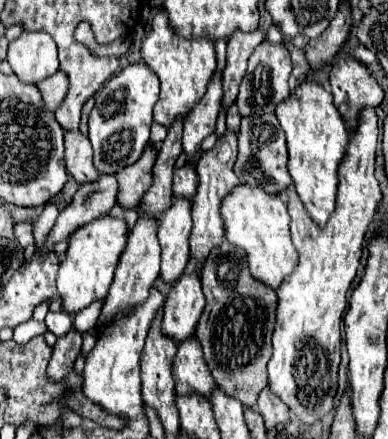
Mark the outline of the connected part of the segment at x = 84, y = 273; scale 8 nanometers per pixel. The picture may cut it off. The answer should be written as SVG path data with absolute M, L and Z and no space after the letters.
M110 216L96 218L88 222L86 226L78 228L70 236L68 240L70 248L64 260L60 262L60 270L56 276L56 288L62 298L62 312L74 316L80 310L84 310L88 304L92 304L94 300L104 300L108 296L108 288L112 284L116 264L120 260L120 254L126 248L126 238L128 238L128 232L126 232L124 220L110 218Z

